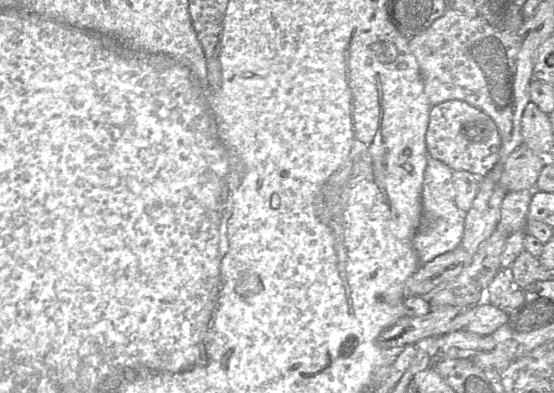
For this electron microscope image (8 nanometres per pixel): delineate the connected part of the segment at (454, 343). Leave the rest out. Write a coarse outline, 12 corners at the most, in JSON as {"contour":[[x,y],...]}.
{"contour":[[460,329],[440,337],[439,356],[471,358],[491,351],[492,336]]}

